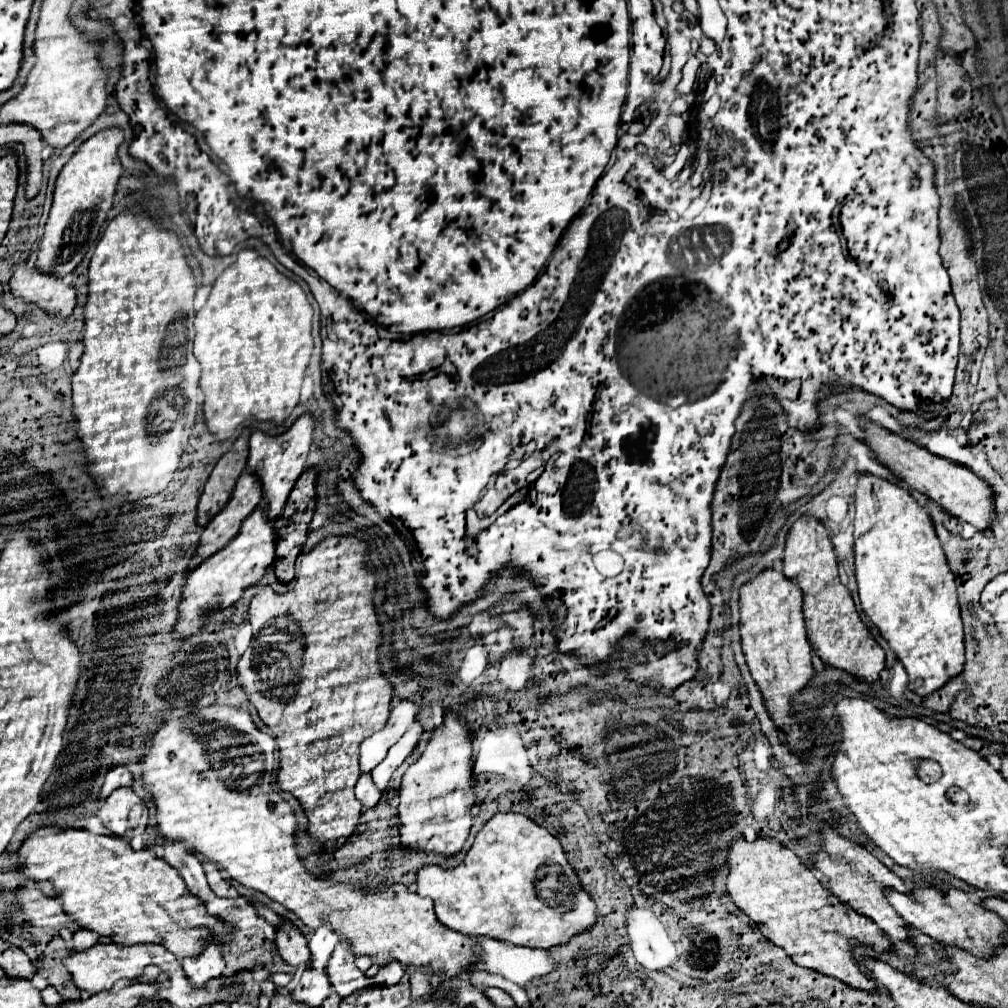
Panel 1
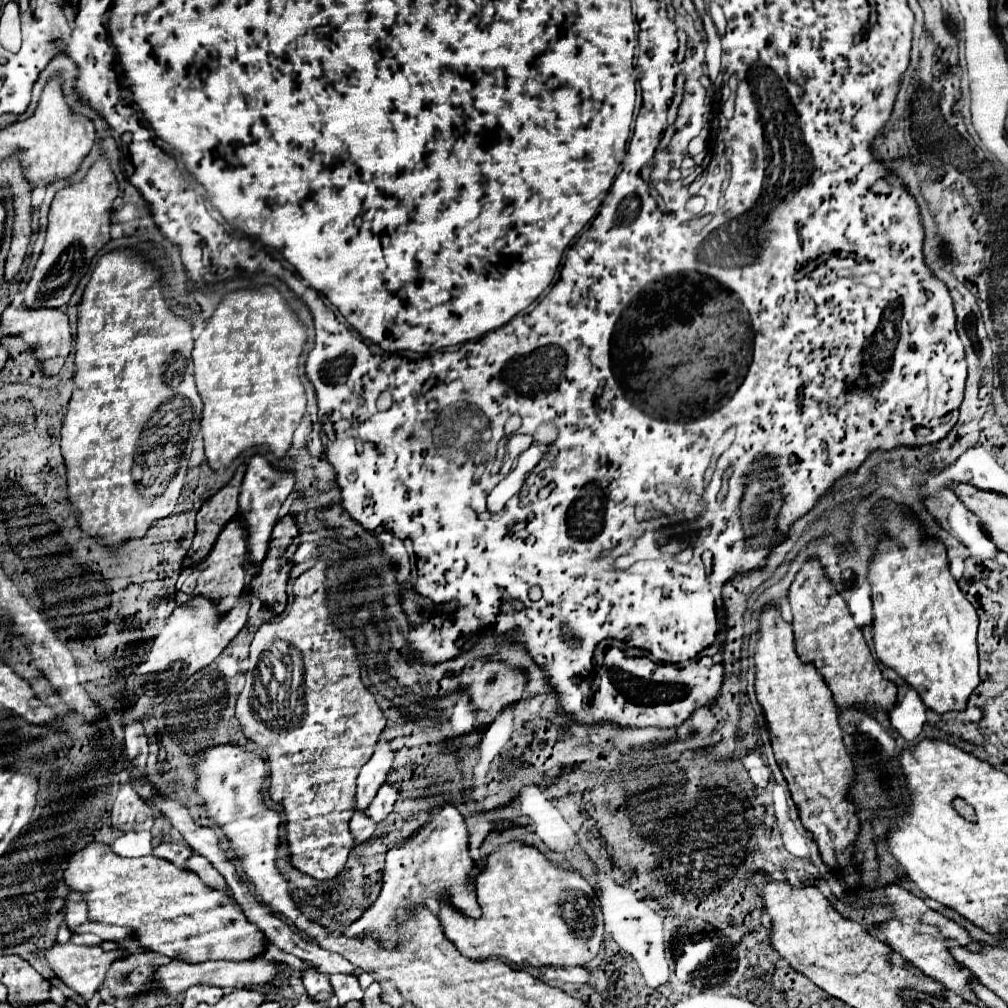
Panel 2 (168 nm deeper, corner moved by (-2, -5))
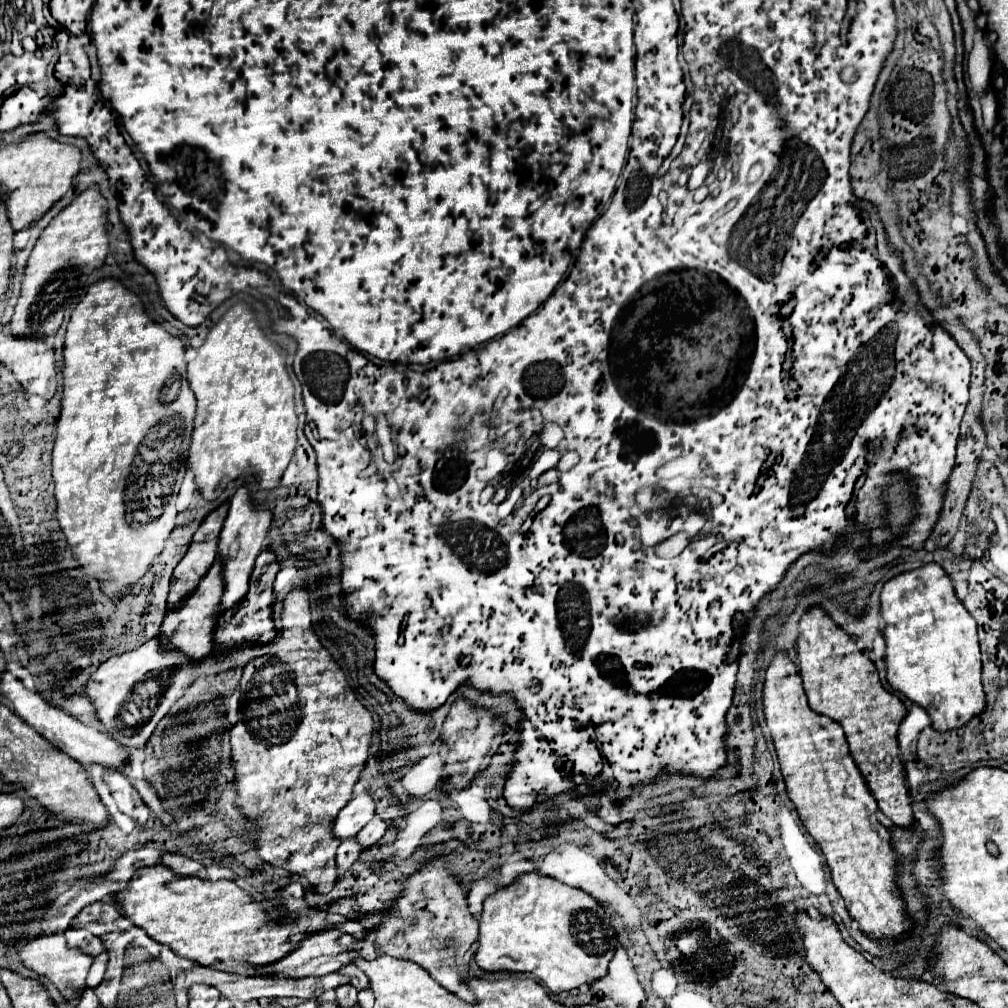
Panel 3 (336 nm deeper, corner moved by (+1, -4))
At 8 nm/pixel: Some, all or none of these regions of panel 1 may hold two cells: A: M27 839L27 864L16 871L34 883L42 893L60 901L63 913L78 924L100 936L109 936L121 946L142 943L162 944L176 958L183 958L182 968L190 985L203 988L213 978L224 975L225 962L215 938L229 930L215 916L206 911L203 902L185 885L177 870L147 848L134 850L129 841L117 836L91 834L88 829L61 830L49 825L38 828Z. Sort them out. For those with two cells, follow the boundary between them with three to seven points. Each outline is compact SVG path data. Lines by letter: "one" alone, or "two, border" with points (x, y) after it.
A: two, border (213, 940), (207, 940), (196, 955), (186, 956), (183, 959)

